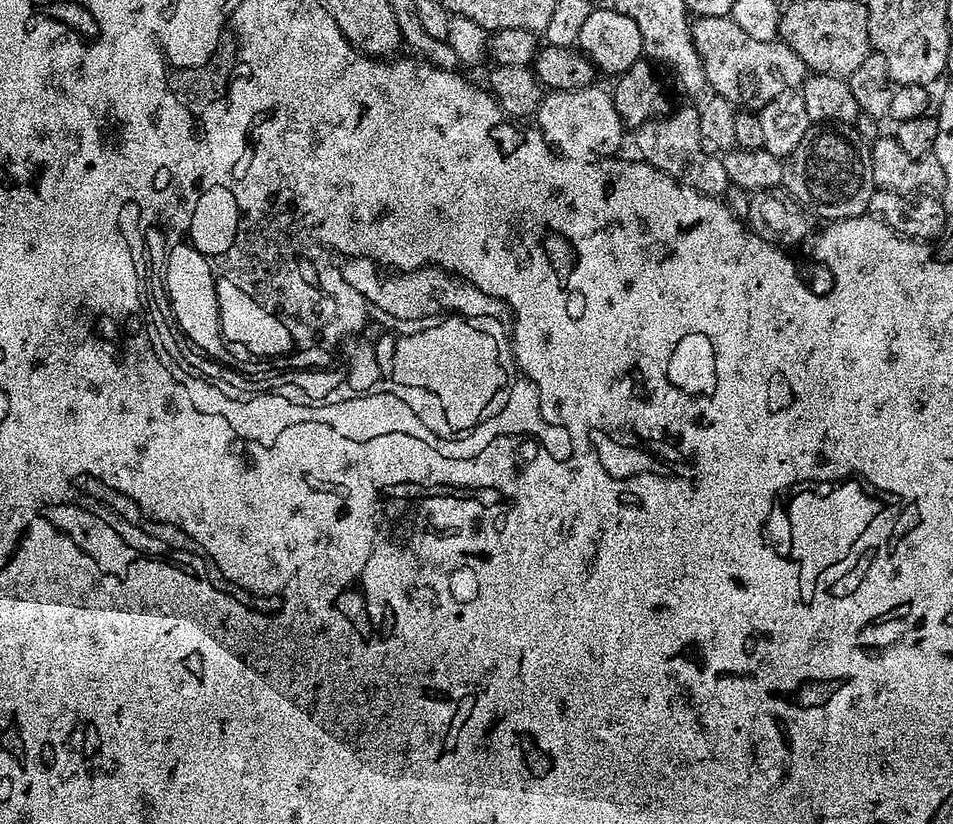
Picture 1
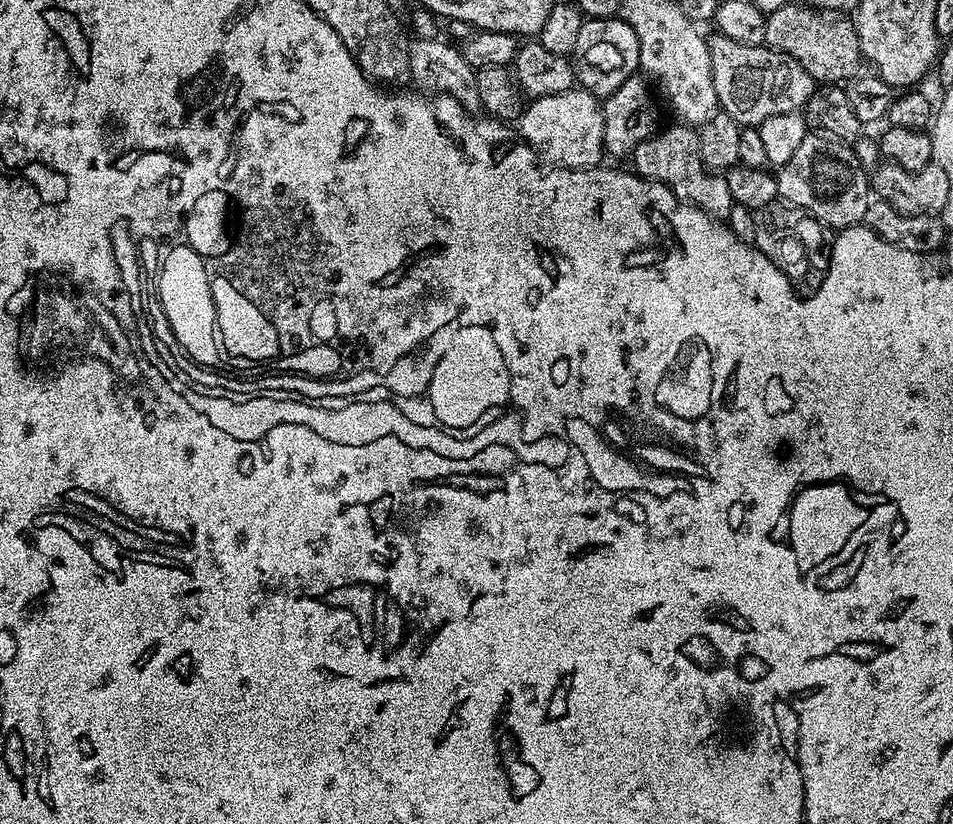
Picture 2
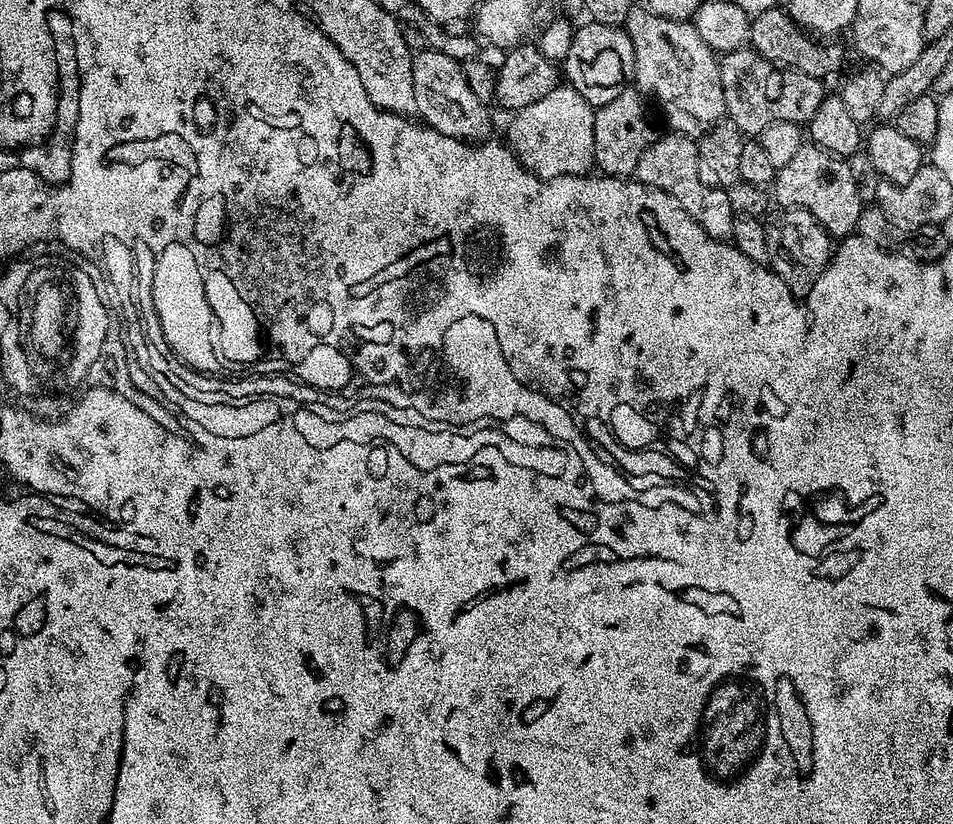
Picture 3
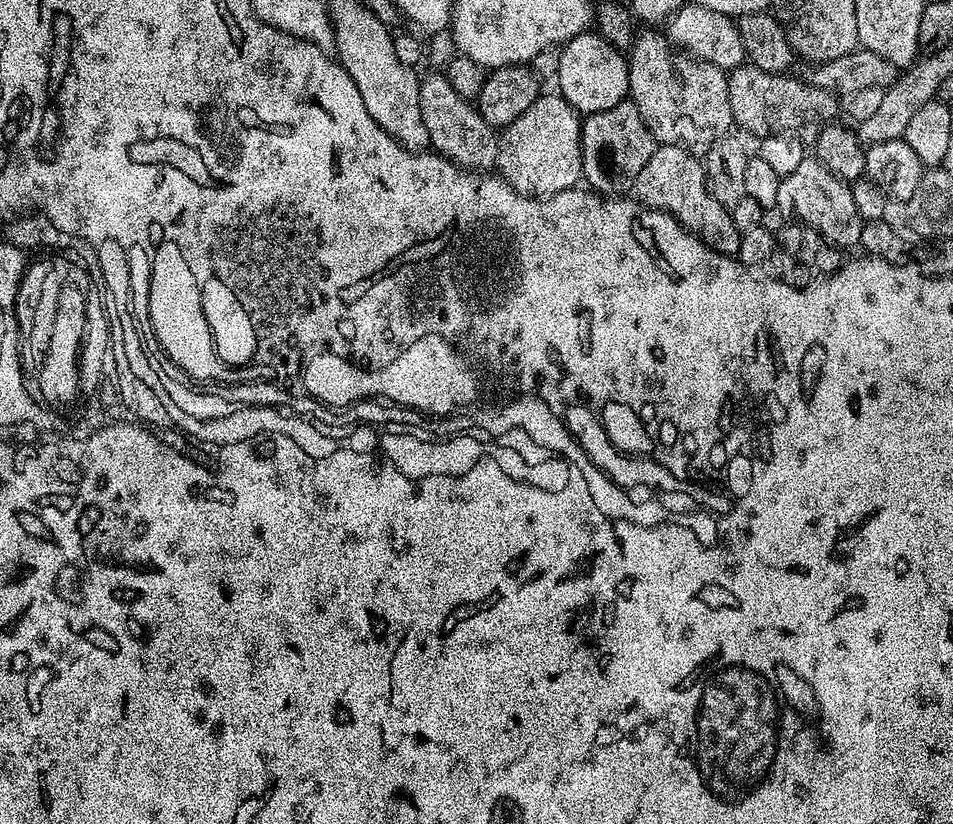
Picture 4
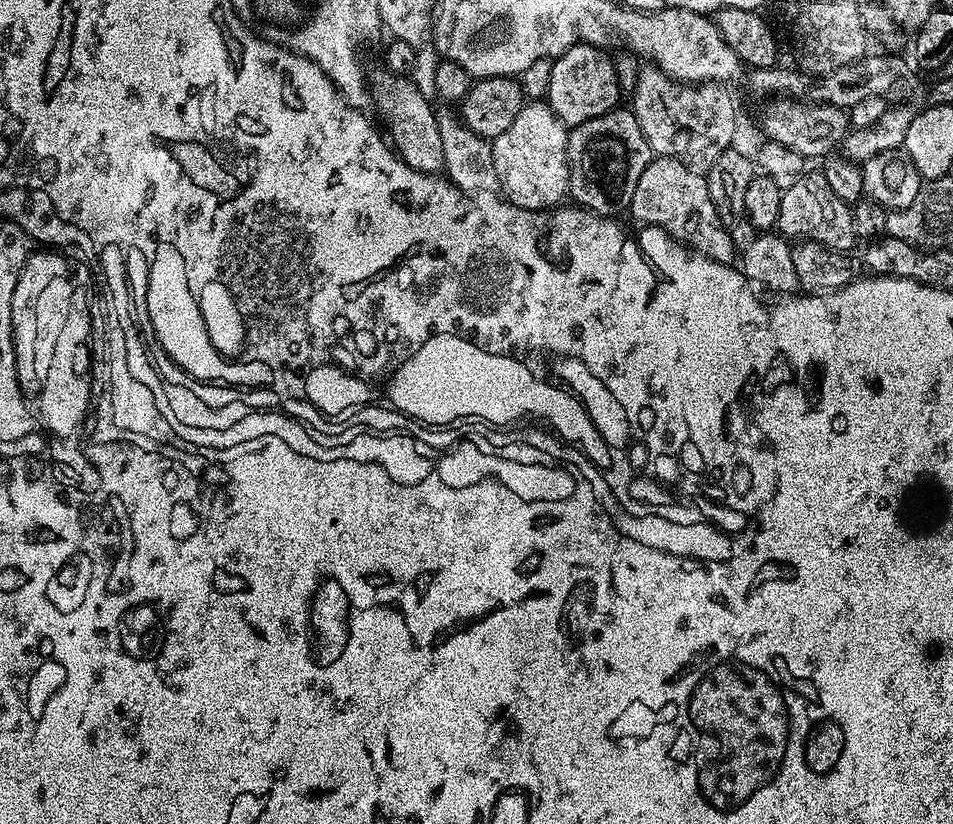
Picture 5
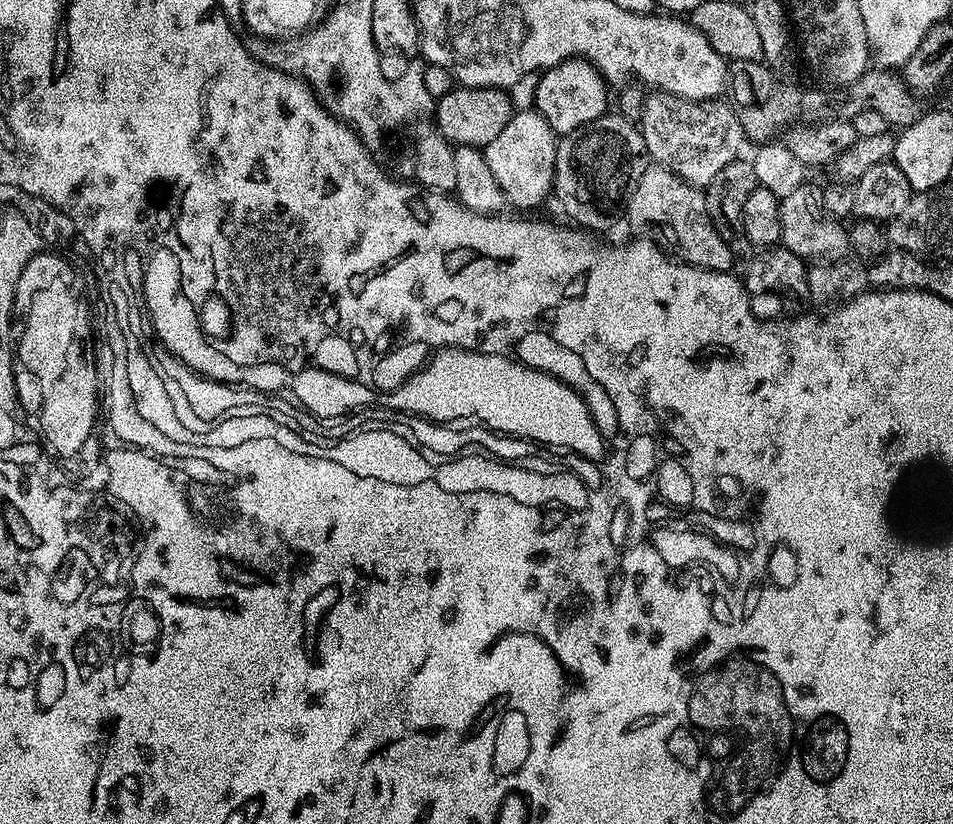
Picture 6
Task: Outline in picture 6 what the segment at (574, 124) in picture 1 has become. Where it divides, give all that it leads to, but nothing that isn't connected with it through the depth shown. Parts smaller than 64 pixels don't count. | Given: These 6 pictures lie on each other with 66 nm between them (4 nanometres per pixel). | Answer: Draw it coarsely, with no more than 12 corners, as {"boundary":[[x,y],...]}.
{"boundary":[[517,111],[482,149],[516,208],[553,195],[557,133]]}

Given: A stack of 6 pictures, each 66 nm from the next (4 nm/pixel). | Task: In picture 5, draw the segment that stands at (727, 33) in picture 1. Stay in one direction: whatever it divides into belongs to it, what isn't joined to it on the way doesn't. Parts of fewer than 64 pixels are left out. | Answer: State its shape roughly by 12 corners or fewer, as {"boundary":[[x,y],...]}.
{"boundary":[[772,98],[763,135],[805,158],[835,153],[850,131],[832,104]]}

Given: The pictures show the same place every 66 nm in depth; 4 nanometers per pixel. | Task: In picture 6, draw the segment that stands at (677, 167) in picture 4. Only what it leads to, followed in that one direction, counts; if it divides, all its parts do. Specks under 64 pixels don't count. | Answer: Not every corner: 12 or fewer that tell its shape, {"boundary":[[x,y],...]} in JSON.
{"boundary":[[649,163],[626,224],[696,268],[732,272],[707,198]]}

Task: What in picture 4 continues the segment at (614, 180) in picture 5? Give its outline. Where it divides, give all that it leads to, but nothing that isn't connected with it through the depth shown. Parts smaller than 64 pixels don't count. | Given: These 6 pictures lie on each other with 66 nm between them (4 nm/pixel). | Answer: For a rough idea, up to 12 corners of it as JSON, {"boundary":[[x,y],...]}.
{"boundary":[[638,106],[585,115],[580,145],[591,191],[635,189],[658,146]]}

